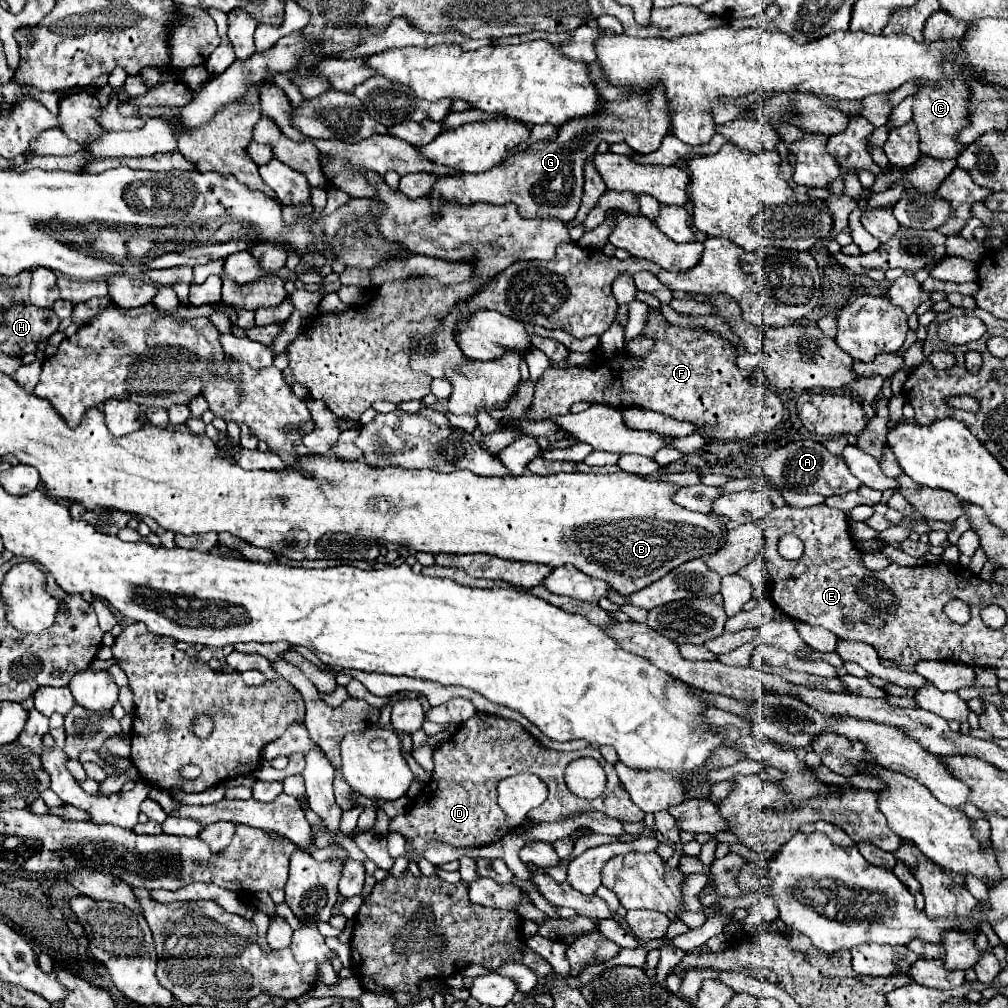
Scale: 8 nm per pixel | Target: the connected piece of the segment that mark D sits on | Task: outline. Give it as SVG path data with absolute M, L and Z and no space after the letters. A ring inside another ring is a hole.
M476 713L466 723L458 727L458 731L440 747L434 749L434 773L430 783L422 789L418 799L414 801L412 809L406 815L394 817L390 821L390 831L402 833L406 839L412 841L416 853L422 857L424 849L432 841L442 841L454 847L470 847L478 843L492 843L496 833L504 827L506 817L496 803L496 785L500 779L532 771L538 773L540 779L546 779L546 785L550 789L548 799L538 807L532 809L530 821L562 821L574 815L580 815L584 811L602 811L608 813L612 819L620 819L636 823L644 819L644 813L632 805L628 793L624 787L620 787L620 779L616 777L616 771L612 765L604 761L598 749L586 747L572 753L560 753L546 749L538 745L538 741L524 731L524 727L518 721L490 715L490 713ZM578 757L594 757L604 767L608 781L610 781L610 795L592 801L576 799L566 783L564 783L564 769L568 763L572 763Z

